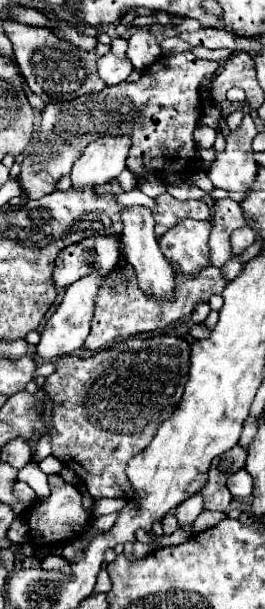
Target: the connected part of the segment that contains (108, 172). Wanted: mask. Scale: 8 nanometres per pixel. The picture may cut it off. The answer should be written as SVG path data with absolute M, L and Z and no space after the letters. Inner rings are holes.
M105 136L91 142L75 162L71 180L75 188L95 188L115 180L125 170L125 160L131 148L131 136Z

